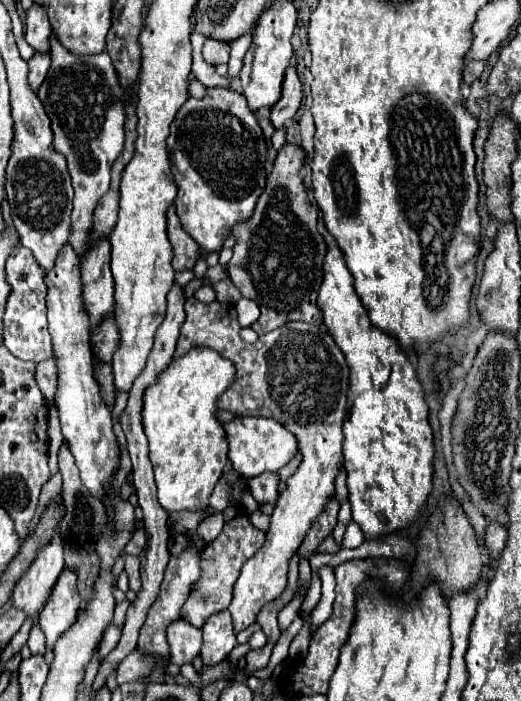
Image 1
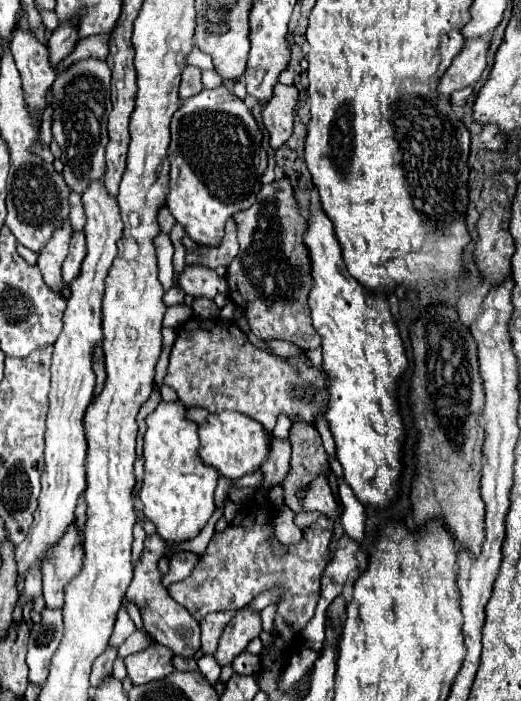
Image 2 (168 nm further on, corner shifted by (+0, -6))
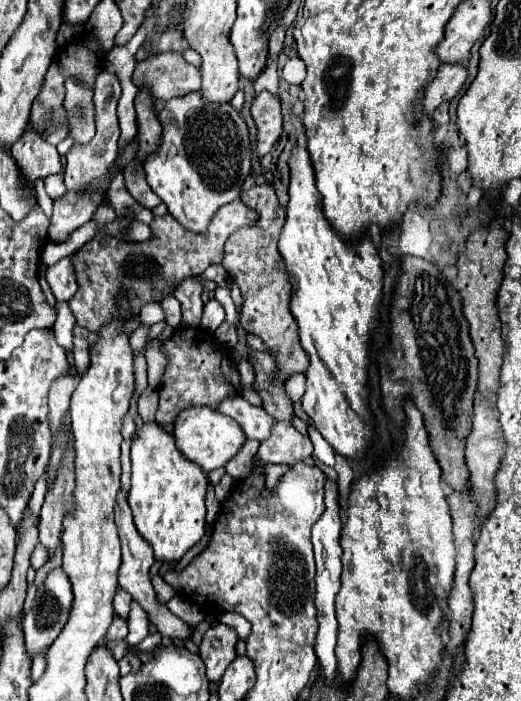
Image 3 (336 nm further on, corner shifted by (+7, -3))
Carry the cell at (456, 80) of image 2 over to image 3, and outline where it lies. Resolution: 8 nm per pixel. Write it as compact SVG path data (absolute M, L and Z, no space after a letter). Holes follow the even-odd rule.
M441 65L437 77L423 91L425 113L431 117L441 103L451 101L463 87L465 79L467 79L467 69L463 65Z

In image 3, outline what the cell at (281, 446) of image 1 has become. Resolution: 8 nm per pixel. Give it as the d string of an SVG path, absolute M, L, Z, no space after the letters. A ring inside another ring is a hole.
M209 407L183 409L173 423L173 437L175 437L177 449L189 461L197 463L205 473L209 473L217 467L223 467L229 459L233 459L247 439L237 421L233 421L233 419L225 417L223 413L209 409Z

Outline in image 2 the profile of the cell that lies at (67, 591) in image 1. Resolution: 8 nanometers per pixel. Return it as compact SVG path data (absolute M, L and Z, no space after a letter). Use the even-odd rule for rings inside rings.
M74 524L66 530L60 544L52 552L52 562L42 566L44 602L48 608L64 608L64 588L82 568L82 548Z

